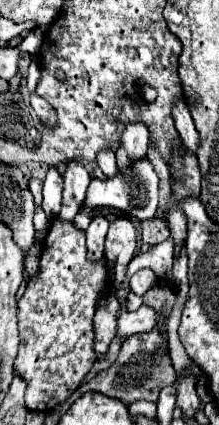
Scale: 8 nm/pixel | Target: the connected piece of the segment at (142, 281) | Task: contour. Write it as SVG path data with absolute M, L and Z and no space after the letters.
M140 269L140 271L134 273L132 279L130 279L132 293L136 293L136 295L144 295L144 293L146 293L148 289L152 289L156 283L158 283L158 277L156 277L150 269Z

